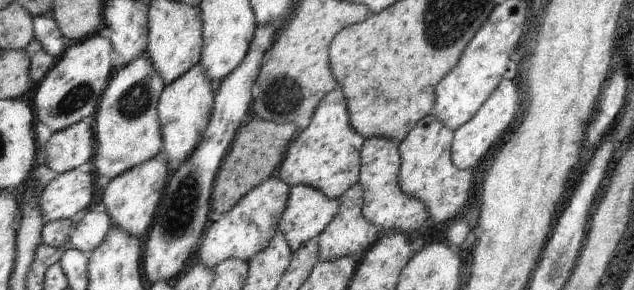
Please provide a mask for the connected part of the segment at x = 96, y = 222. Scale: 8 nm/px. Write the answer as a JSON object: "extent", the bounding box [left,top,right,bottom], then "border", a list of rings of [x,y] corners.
{"extent":[70,210,113,255],"border":[[[106,210],[103,212],[90,211],[87,216],[83,216],[83,220],[75,223],[70,242],[74,249],[91,255],[103,244],[113,226],[111,216],[107,214]]]}

